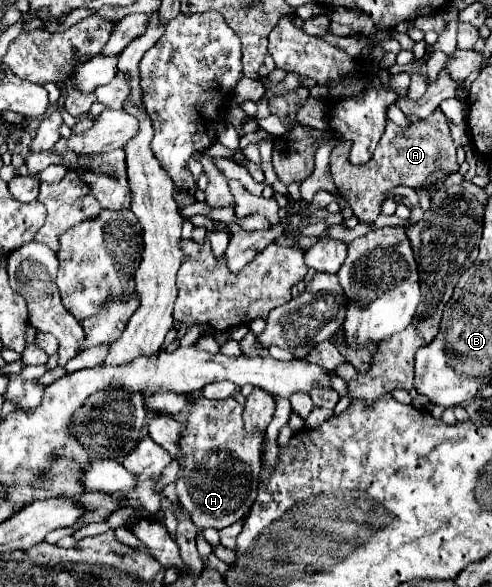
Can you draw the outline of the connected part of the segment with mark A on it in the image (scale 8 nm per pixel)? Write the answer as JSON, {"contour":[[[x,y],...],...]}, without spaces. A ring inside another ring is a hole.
{"contour":[[[436,109],[428,119],[418,121],[410,125],[408,129],[402,129],[394,123],[386,123],[386,131],[382,139],[378,141],[372,159],[364,165],[352,165],[348,157],[342,151],[342,145],[338,143],[332,149],[330,155],[330,169],[334,175],[334,183],[340,191],[342,197],[348,199],[354,215],[362,223],[374,223],[376,217],[380,215],[380,205],[384,201],[384,191],[396,185],[406,185],[406,187],[422,187],[428,183],[428,179],[436,171],[444,173],[456,173],[460,169],[458,159],[456,159],[456,145],[450,135],[448,121],[442,113],[442,109]],[[342,165],[342,167],[338,167]]]}

